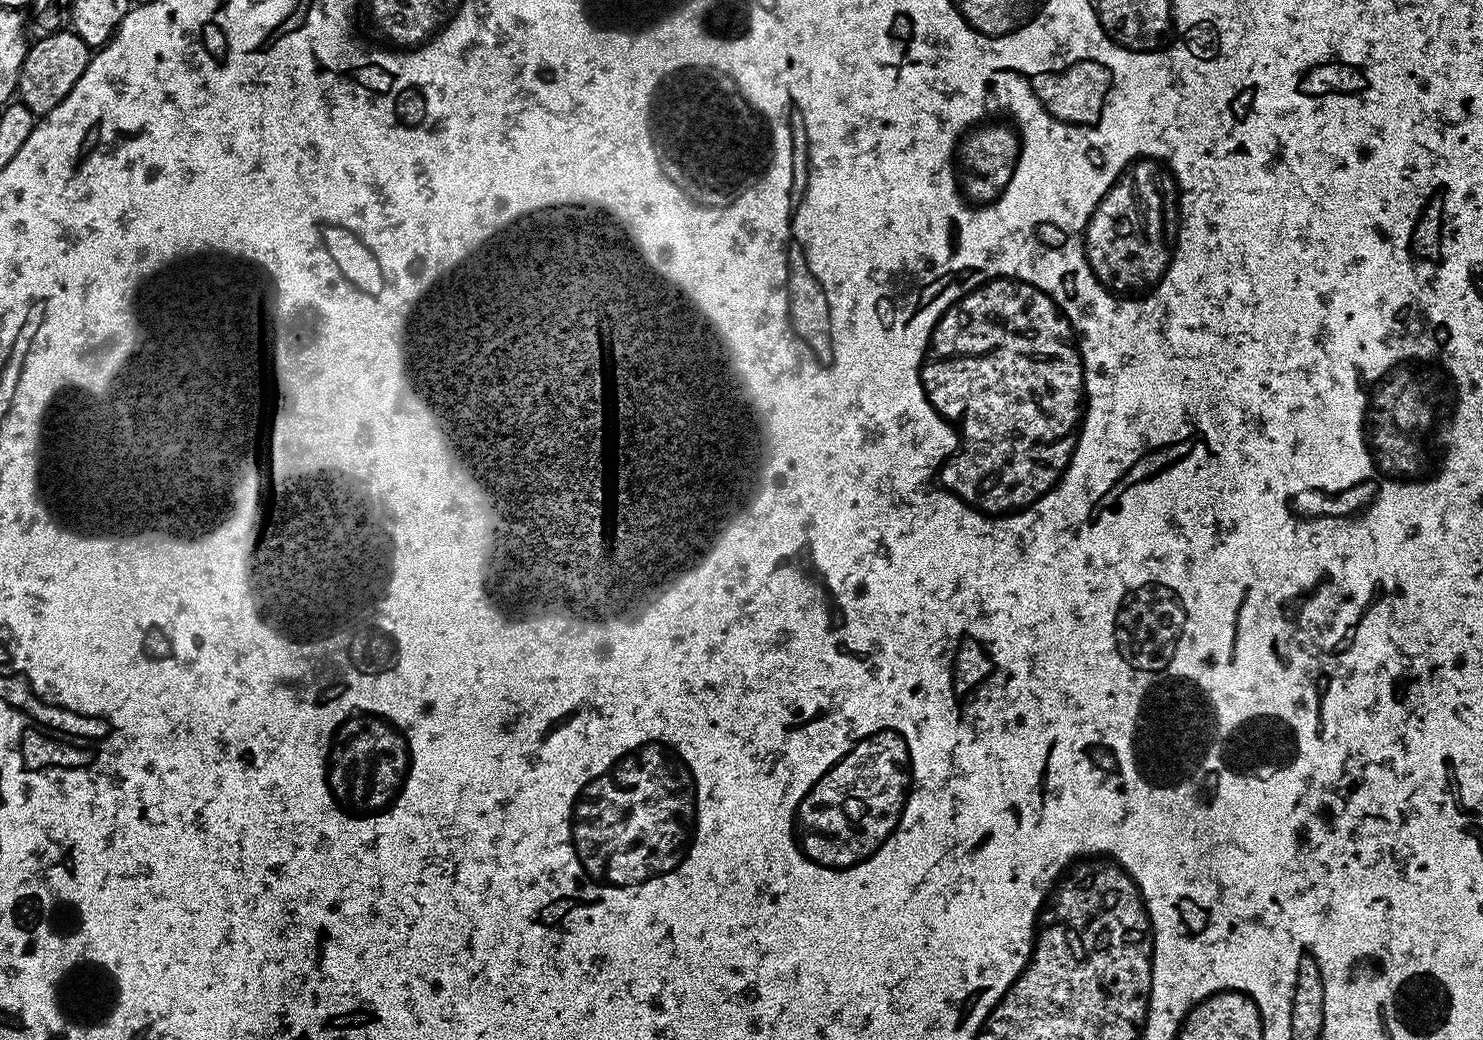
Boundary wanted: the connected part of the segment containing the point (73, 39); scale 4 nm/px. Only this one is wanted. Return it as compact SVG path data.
M61 30L41 36L29 47L26 58L22 62L20 71L20 83L18 85L18 100L32 111L32 115L42 118L54 106L58 106L61 100L74 90L78 78L86 70L86 66L92 61L93 53L86 42L78 38L78 34L71 30Z

